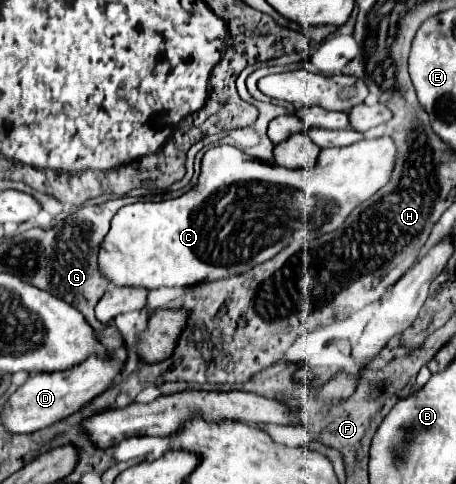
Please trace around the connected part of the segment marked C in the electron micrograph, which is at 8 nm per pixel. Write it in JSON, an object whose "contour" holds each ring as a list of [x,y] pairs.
{"contour":[[[308,128],[306,132],[316,142],[316,146],[324,148],[318,156],[318,164],[310,170],[288,170],[276,164],[260,162],[244,154],[236,146],[218,144],[204,154],[200,180],[186,194],[174,200],[136,202],[120,208],[118,214],[112,218],[108,234],[104,236],[104,246],[100,246],[100,274],[104,274],[104,278],[108,278],[108,282],[112,282],[114,286],[132,286],[146,290],[154,290],[160,286],[190,288],[200,282],[216,282],[252,270],[252,266],[274,258],[284,246],[290,244],[290,238],[294,238],[296,234],[318,238],[342,226],[348,214],[356,206],[360,206],[360,202],[372,198],[376,190],[384,188],[384,184],[390,182],[392,166],[396,164],[396,144],[388,136],[362,140],[364,134],[352,128]]]}

